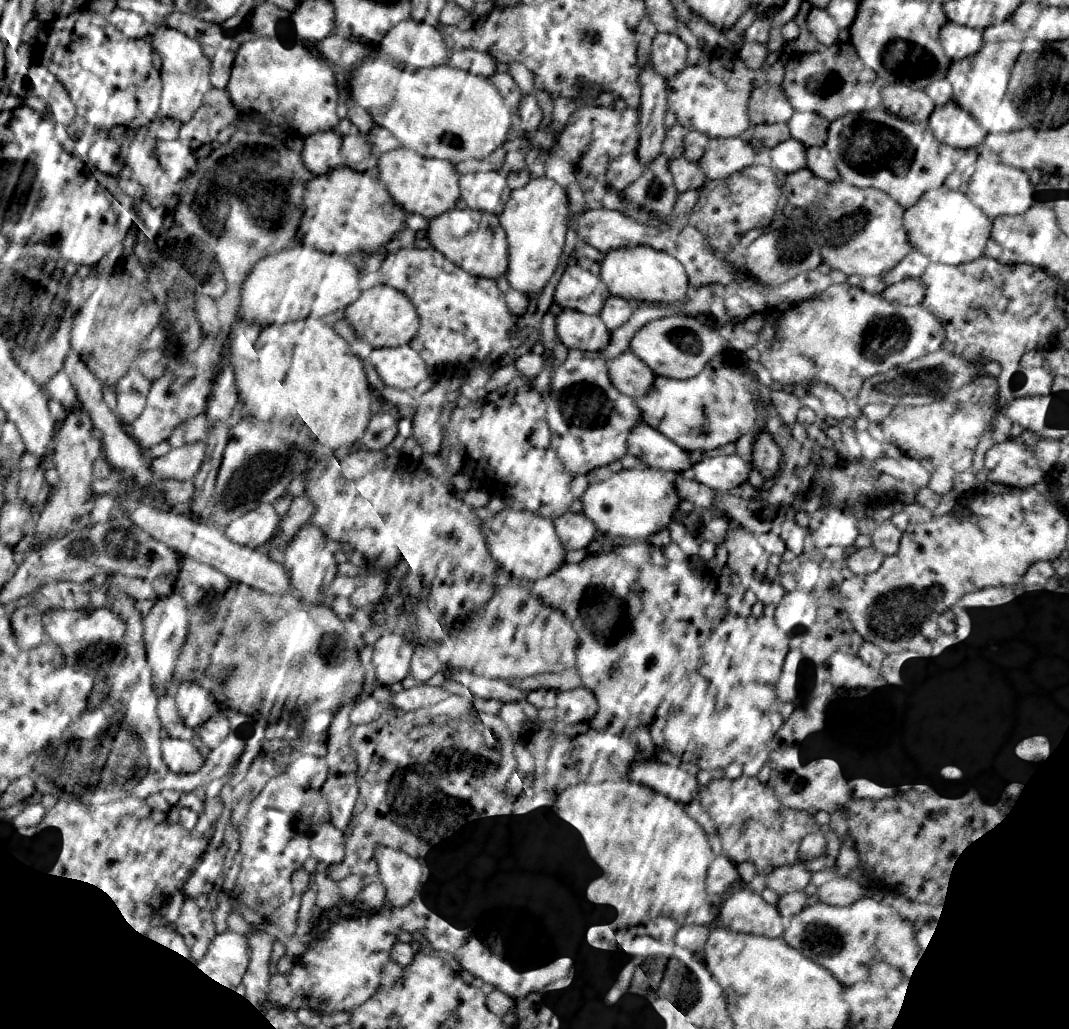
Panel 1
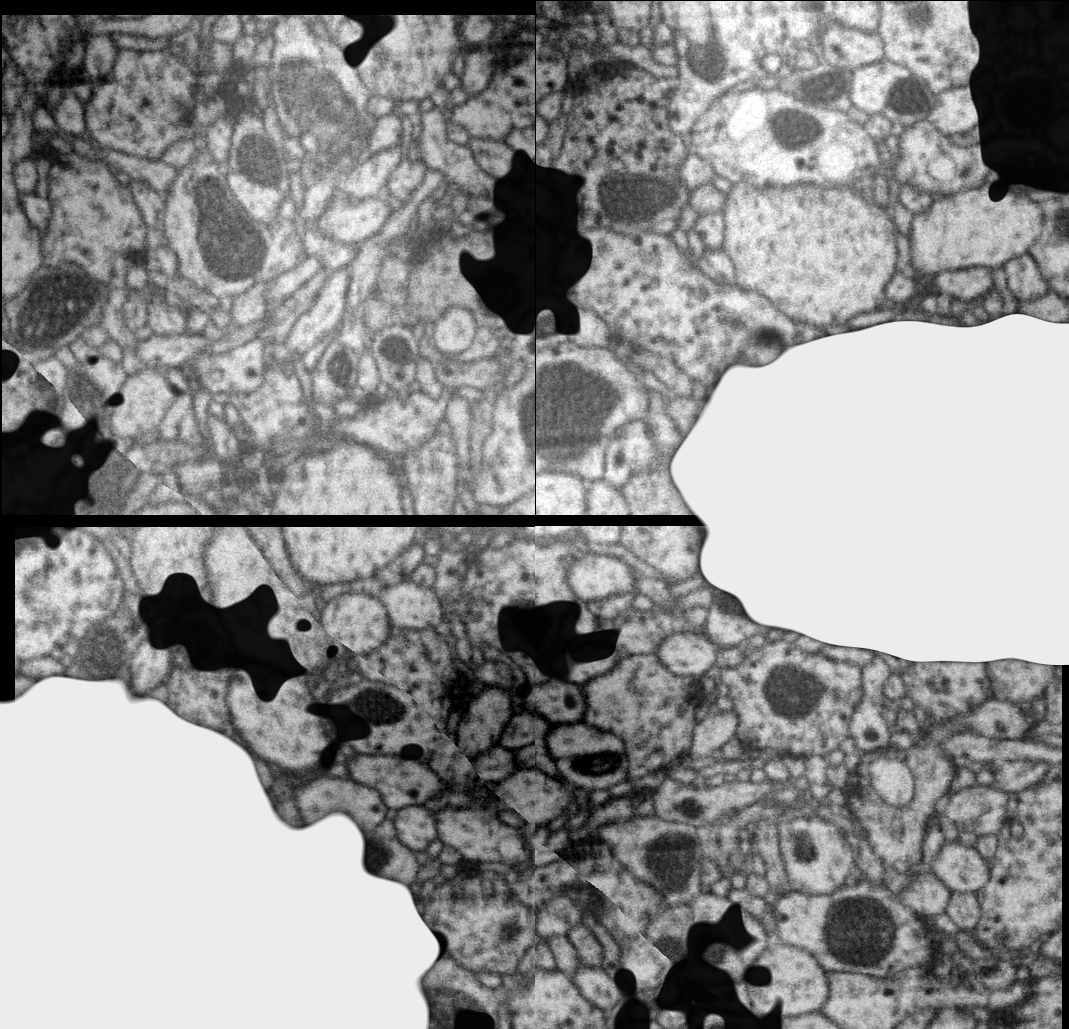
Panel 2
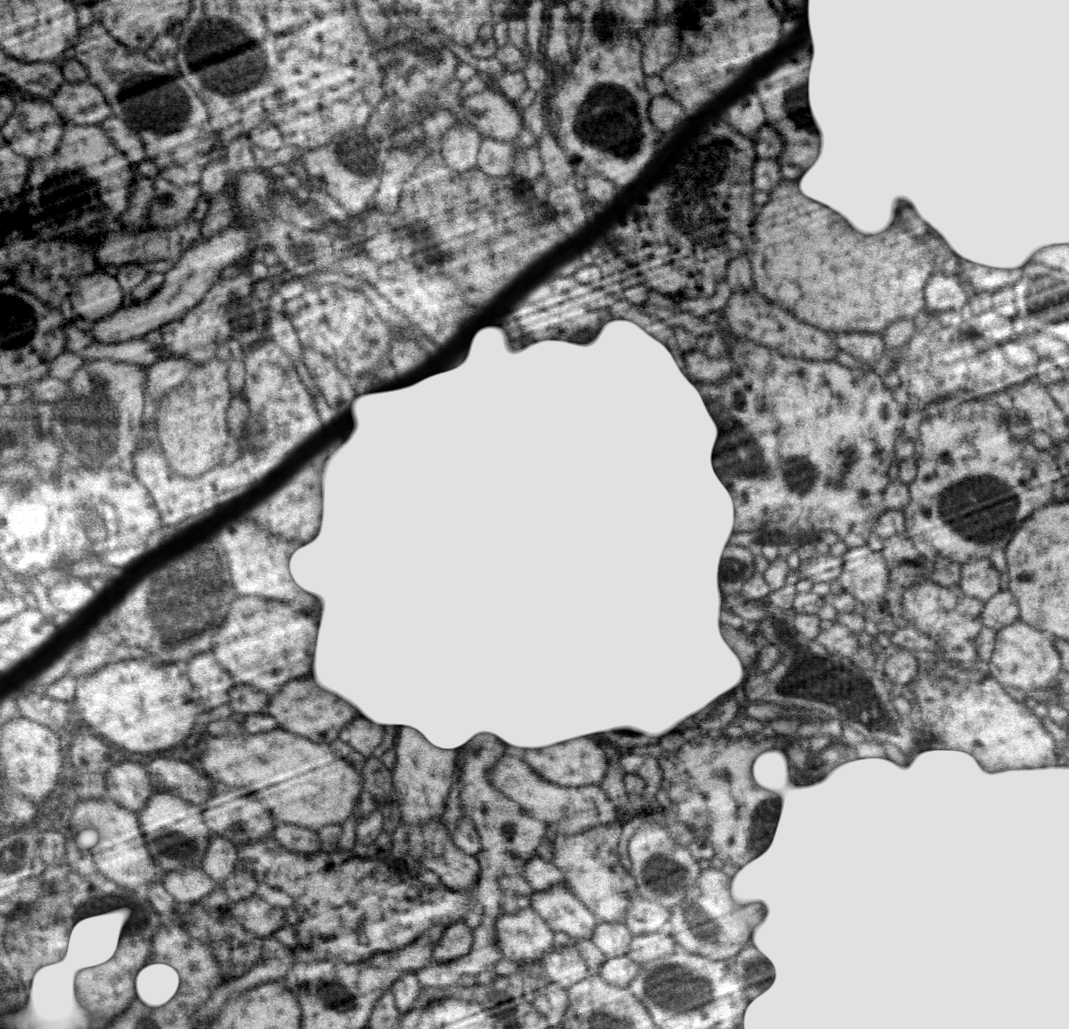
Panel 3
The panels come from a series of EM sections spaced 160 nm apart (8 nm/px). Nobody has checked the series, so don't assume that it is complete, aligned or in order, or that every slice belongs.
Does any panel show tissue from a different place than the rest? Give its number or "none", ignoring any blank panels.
none

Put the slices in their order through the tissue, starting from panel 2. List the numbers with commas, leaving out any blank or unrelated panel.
2, 1, 3

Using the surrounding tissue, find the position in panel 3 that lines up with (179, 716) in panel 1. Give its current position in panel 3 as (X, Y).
(446, 137)

